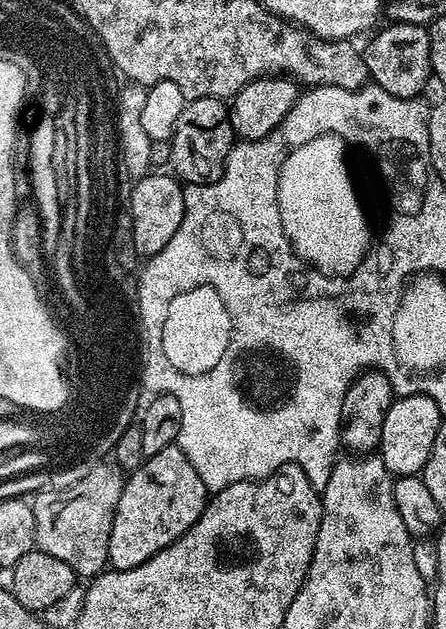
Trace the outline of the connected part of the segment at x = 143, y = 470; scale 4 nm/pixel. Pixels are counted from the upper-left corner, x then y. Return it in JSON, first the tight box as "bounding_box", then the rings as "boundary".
{"bounding_box":[108,445,209,571],"boundary":[[[179,445],[167,447],[147,456],[144,462],[124,480],[122,497],[118,497],[118,509],[114,513],[114,529],[110,531],[108,563],[117,571],[134,569],[142,565],[150,557],[154,557],[154,553],[166,549],[192,528],[198,517],[202,517],[209,498],[208,486],[204,484],[202,477],[198,477],[198,469],[190,465],[186,453],[182,453]]]}

